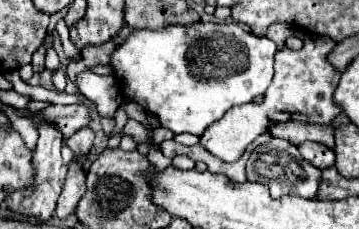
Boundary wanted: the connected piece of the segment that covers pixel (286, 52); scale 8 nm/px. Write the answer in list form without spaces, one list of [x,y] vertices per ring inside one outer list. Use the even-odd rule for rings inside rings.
[[[315,36],[305,42],[305,50],[295,52],[289,48],[281,48],[275,54],[275,76],[267,92],[263,94],[261,104],[241,104],[229,112],[217,124],[211,124],[205,134],[201,134],[199,144],[207,148],[213,156],[235,162],[257,136],[269,130],[269,122],[289,122],[299,120],[307,124],[329,124],[335,116],[339,116],[339,108],[333,102],[333,92],[339,82],[339,72],[327,62],[327,54],[333,50],[335,42],[325,36]]]

